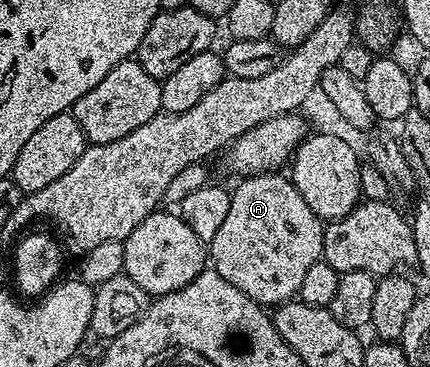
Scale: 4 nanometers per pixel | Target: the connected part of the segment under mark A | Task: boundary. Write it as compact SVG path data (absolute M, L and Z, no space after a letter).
M275 172L240 178L229 195L231 211L227 211L215 239L207 242L211 268L262 307L276 307L294 300L307 270L322 260L325 252L321 218L307 207L292 180L281 176Z

